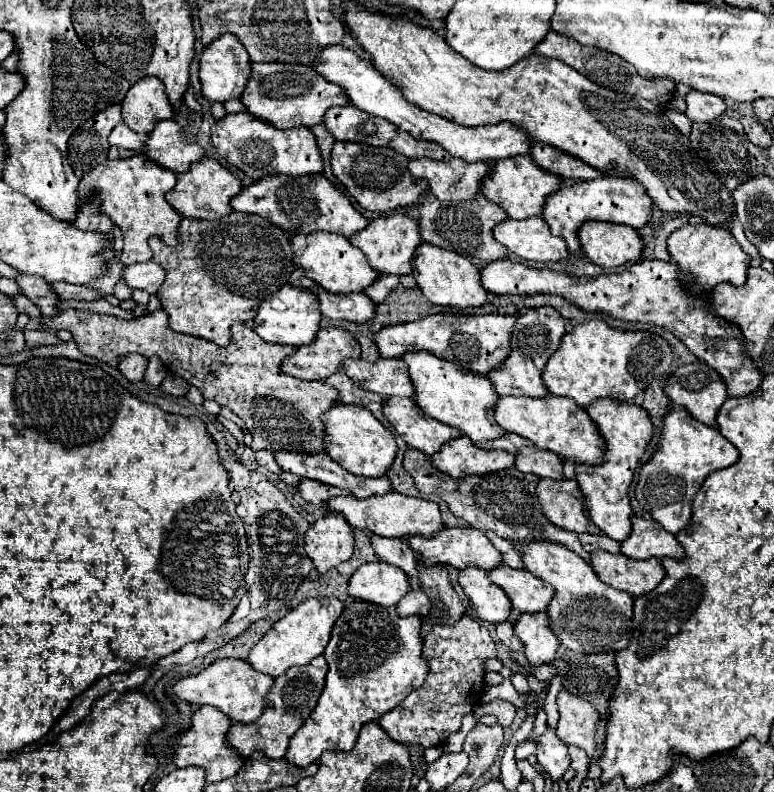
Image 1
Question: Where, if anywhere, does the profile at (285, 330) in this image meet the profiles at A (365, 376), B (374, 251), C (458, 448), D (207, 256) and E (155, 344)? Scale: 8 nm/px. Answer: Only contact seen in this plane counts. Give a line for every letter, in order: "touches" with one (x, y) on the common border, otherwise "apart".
A: apart
B: apart
C: apart
D: touches (266, 299)
E: touches (270, 341)

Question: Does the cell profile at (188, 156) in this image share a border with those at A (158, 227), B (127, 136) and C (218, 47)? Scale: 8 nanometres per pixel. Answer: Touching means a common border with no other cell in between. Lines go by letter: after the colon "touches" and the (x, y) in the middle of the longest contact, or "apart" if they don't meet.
A: touches (158, 163)
B: touches (145, 143)
C: apart

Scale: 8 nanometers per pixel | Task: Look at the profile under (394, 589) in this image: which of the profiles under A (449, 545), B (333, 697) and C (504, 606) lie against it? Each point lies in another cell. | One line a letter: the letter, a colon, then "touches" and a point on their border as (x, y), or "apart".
A: apart
B: touches (372, 602)
C: apart

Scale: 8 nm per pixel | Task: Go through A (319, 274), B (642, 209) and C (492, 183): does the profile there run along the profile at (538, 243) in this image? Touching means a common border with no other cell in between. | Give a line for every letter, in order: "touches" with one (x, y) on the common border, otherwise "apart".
A: apart
B: touches (555, 234)
C: touches (524, 218)

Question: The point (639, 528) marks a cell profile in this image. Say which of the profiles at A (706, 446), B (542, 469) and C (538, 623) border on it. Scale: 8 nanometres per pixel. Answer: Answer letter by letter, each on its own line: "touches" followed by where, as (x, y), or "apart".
A: touches (661, 525)
B: apart
C: apart

